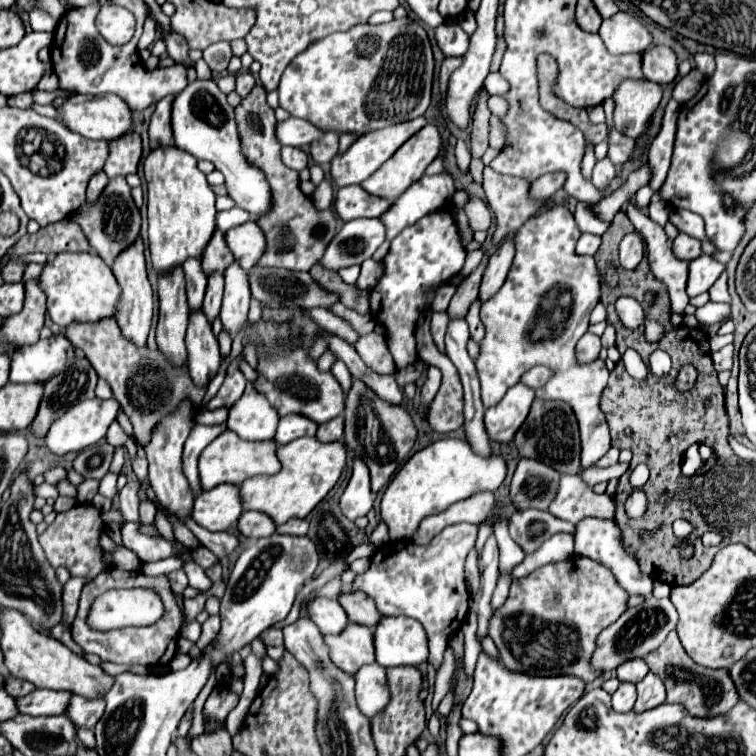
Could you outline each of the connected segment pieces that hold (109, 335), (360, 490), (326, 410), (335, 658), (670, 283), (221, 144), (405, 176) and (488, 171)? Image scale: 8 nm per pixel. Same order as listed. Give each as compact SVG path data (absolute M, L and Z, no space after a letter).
M104 318L96 324L70 324L64 336L84 352L96 374L110 384L114 398L120 402L124 414L130 418L134 426L134 436L142 446L148 442L156 422L170 414L182 398L190 398L194 408L198 408L204 398L206 390L198 390L192 384L186 366L172 368L158 350L138 348L124 340L114 318Z
M354 460L352 478L340 496L340 508L348 520L356 520L360 516L366 516L372 510L374 496L370 490L370 474L362 460Z
M304 344L304 348L298 348L294 352L284 352L274 360L260 360L258 362L260 378L254 382L254 386L262 394L266 394L266 398L278 410L280 416L298 412L308 416L316 424L322 424L344 412L346 394L330 372L320 372L316 368L316 362L308 358L308 348L310 344Z
M348 624L338 636L324 636L330 658L338 668L356 674L364 664L374 664L374 630L360 624Z
M630 200L627 202L627 215L634 224L634 230L644 238L646 250L648 250L648 262L650 270L656 276L656 280L664 282L670 296L670 312L672 314L684 314L684 308L688 304L686 294L686 278L688 278L688 262L676 260L672 254L672 242L666 238L664 228L652 222L642 210Z
M196 78L194 82L188 82L180 94L176 94L176 100L172 102L172 132L180 150L192 154L194 158L210 160L224 174L228 196L236 202L236 206L248 210L252 216L270 210L270 186L264 174L256 166L250 166L240 154L234 108L226 102L226 94L220 92L214 80Z
M426 124L420 132L416 132L412 138L408 138L388 162L384 162L368 180L364 180L362 188L372 196L380 196L388 202L394 202L400 194L404 194L408 190L410 184L414 184L424 174L426 166L438 156L440 148L442 148L440 132L436 130L434 124Z
M490 166L484 168L484 192L486 201L496 217L496 230L492 246L500 244L504 236L512 236L530 216L534 216L544 202L534 202L528 196L528 182L514 176L494 172Z

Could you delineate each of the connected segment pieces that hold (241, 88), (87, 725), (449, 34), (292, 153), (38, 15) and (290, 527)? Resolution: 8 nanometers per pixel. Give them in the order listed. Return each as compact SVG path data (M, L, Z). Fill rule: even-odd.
M250 72L239 73L236 76L236 92L242 96L246 97L250 90L255 86L255 79Z
M72 696L66 716L70 716L70 720L76 726L84 730L92 730L96 722L102 718L104 708L106 708L104 700L84 700L84 696Z
M440 24L434 28L434 38L444 56L464 56L468 50L468 34L458 24Z
M282 146L282 160L288 168L292 170L302 170L308 166L308 156L304 150L300 148L294 148L294 146Z
M34 10L30 14L30 26L32 30L44 30L44 32L54 32L56 30L56 20L52 20L44 10Z
M294 518L294 520L288 520L286 524L278 526L276 532L278 532L278 534L288 534L288 536L306 536L306 532L308 532L308 522Z

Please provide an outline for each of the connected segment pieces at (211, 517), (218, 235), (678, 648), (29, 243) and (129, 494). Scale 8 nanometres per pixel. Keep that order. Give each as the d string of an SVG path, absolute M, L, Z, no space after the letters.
M218 484L216 488L202 492L200 498L194 500L192 518L210 532L222 532L236 524L242 512L244 510L238 486Z
M216 228L216 232L214 232L212 240L208 242L208 248L204 250L204 256L202 256L204 274L206 276L212 276L212 272L224 274L224 268L228 268L228 264L232 264L232 260L234 260L234 256L224 242L224 232L220 232Z
M670 632L666 642L656 652L646 656L644 660L646 660L648 668L664 680L666 694L668 694L666 702L682 704L692 716L702 716L702 718L720 716L722 712L728 712L738 702L738 694L728 676L728 670L710 670L710 668L702 668L698 664L692 664L692 658L684 652L676 632Z
M64 218L56 224L42 226L36 234L26 234L10 248L8 256L26 254L26 252L44 252L48 256L54 256L66 250L68 252L88 252L90 250L90 244L84 232L70 218Z
M138 480L128 482L128 484L120 490L120 510L122 510L122 516L124 516L126 522L138 520L138 506L140 506L138 490L140 490L140 482L138 482Z

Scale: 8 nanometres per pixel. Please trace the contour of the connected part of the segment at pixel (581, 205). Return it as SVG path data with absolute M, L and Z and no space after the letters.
M578 202L576 210L574 210L574 218L576 224L582 232L592 232L592 234L604 234L610 226L610 222L600 220L600 216L596 216L596 204L594 202Z

